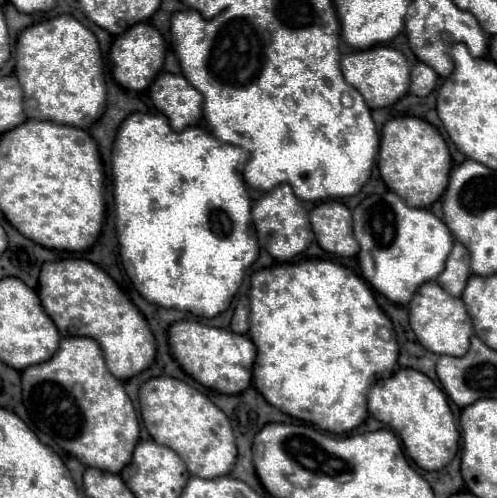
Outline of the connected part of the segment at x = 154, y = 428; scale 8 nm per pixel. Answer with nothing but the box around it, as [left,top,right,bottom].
[139,377,237,479]

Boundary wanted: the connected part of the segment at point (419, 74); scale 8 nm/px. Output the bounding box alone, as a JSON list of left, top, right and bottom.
[411,63,437,97]

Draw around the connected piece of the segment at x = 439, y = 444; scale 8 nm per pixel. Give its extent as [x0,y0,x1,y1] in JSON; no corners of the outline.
[369,369,459,471]

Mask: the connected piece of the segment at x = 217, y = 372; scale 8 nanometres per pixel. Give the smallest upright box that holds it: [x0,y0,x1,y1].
[169,321,255,395]

